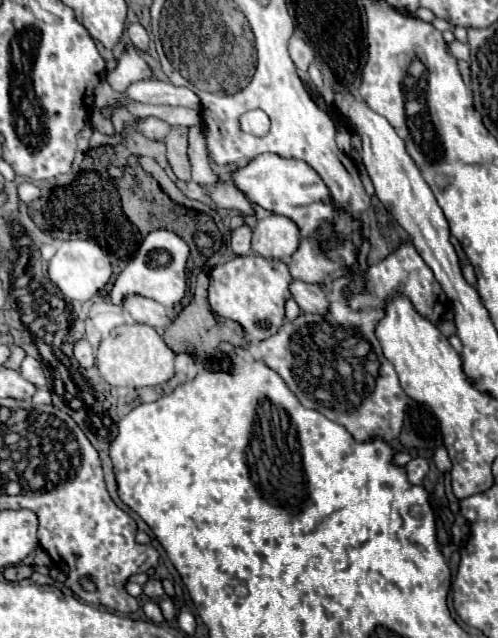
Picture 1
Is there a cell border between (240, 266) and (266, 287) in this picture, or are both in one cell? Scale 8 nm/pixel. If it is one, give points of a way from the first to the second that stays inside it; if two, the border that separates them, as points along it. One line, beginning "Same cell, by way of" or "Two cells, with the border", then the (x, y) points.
Same cell, by way of (248, 282)

